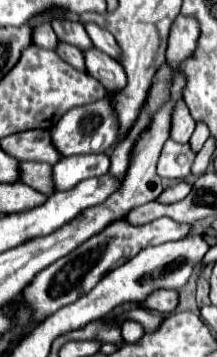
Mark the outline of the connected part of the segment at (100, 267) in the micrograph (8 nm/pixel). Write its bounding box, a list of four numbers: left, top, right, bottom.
[22,217,190,319]

